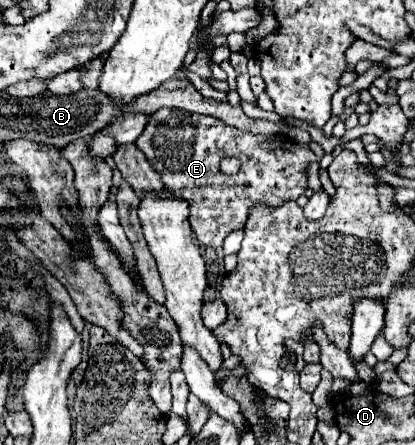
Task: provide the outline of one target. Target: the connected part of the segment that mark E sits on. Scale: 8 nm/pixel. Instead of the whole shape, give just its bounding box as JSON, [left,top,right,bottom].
[136,108,320,250]

